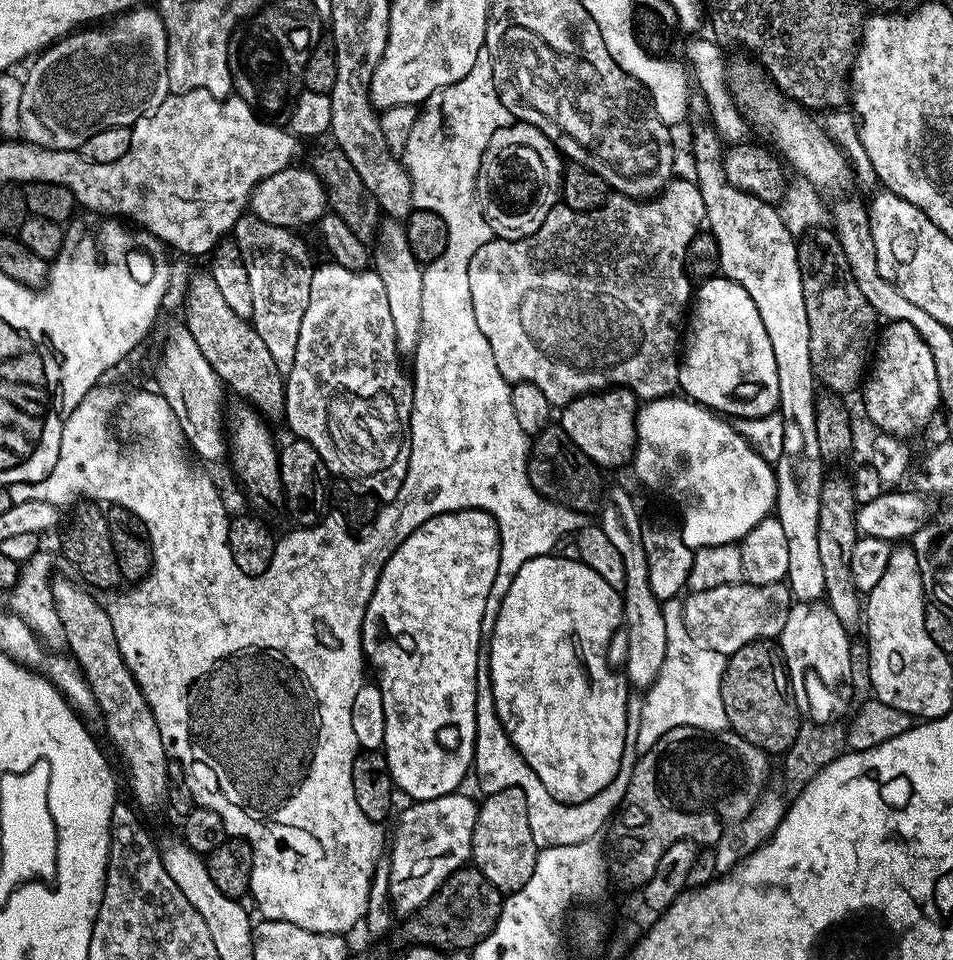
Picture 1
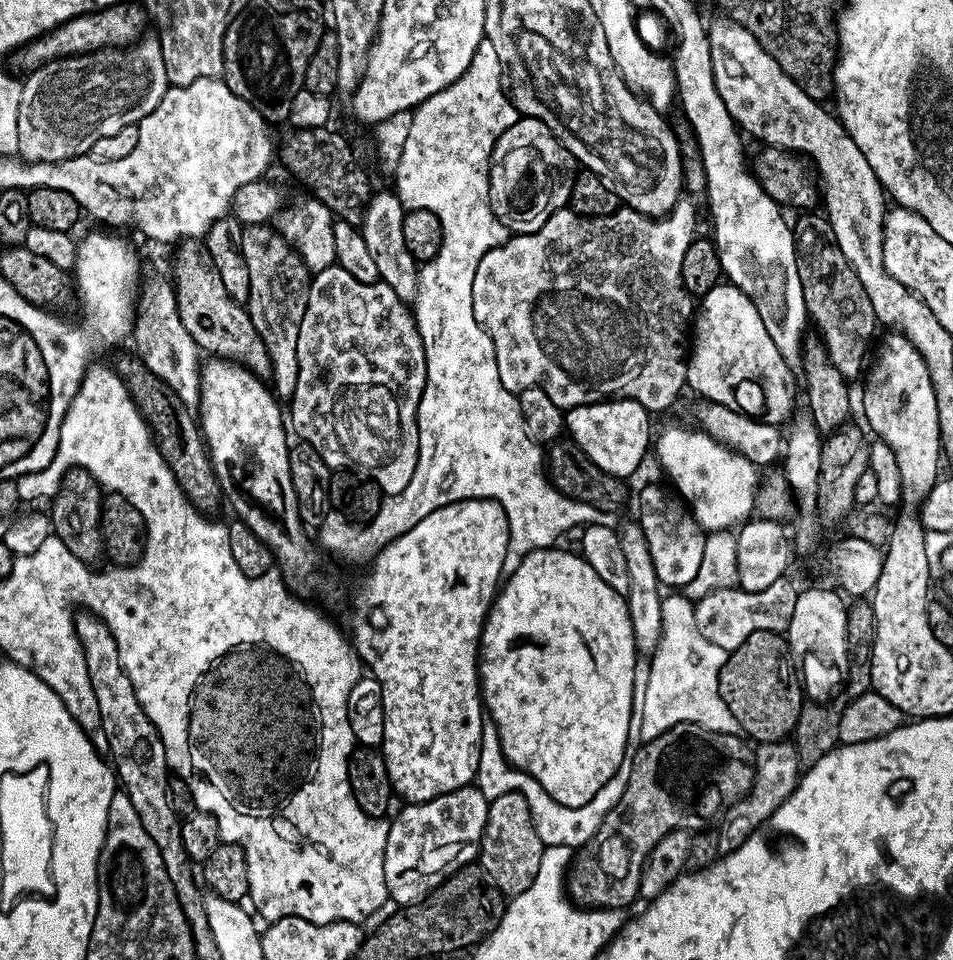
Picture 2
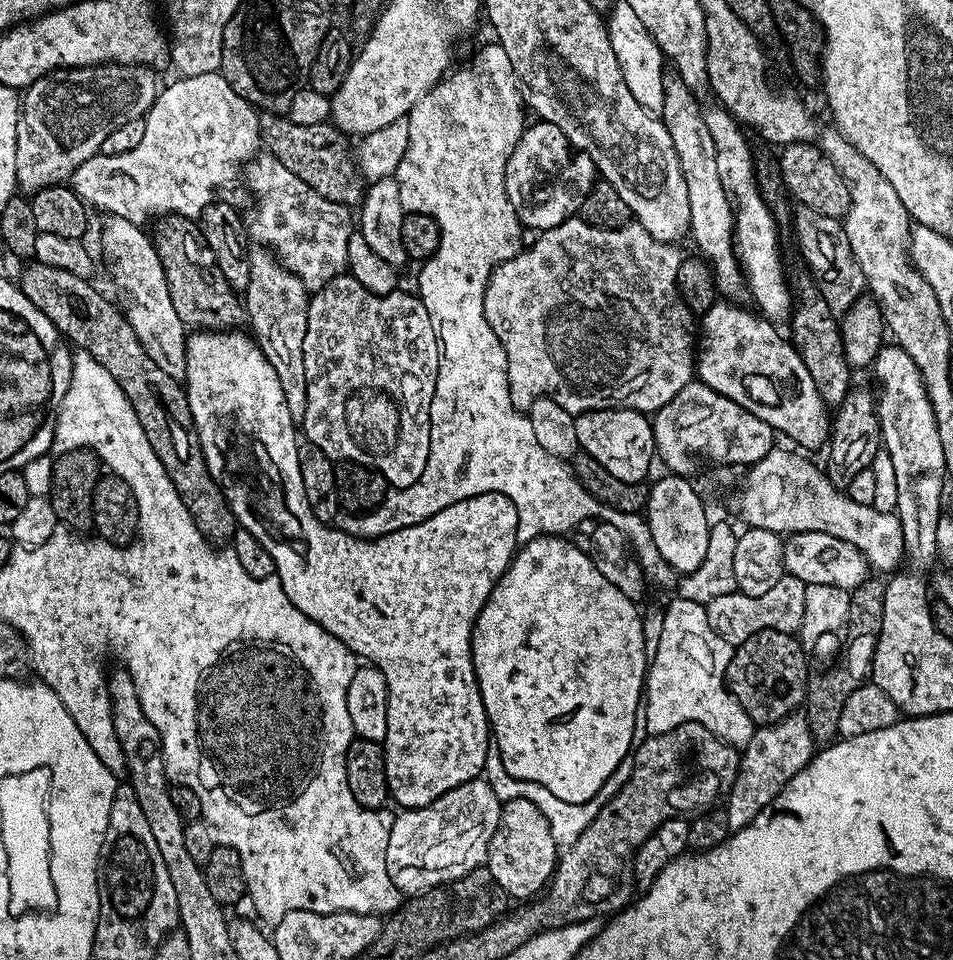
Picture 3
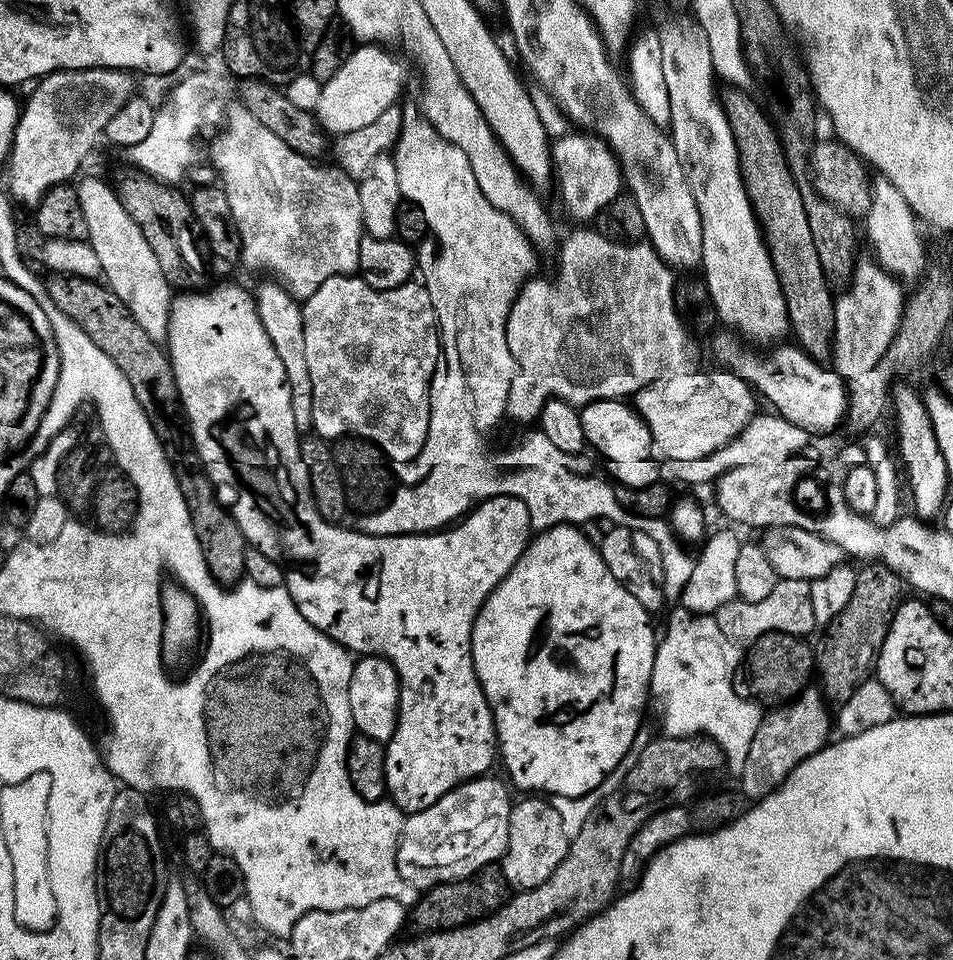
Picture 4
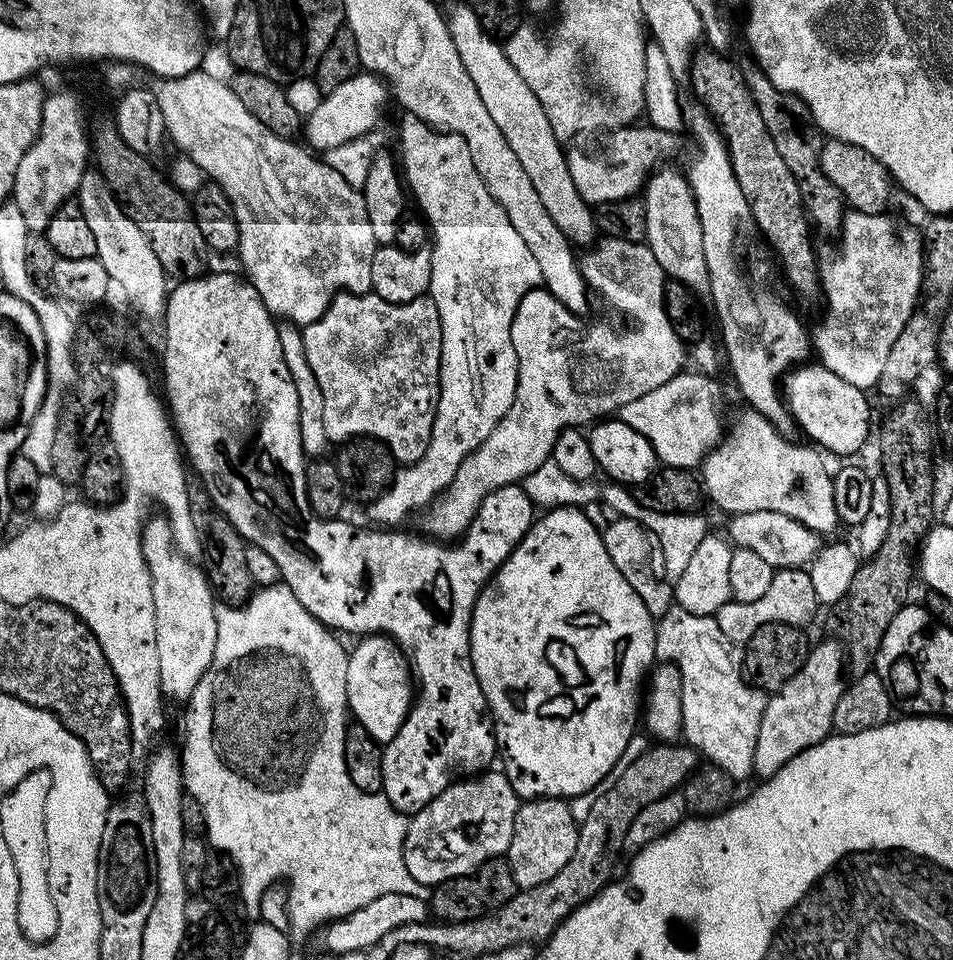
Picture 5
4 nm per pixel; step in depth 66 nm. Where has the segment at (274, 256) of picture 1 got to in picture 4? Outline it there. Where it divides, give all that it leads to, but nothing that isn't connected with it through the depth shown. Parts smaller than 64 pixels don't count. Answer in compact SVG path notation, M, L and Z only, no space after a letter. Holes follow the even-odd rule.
M268 282L260 289L255 289L256 313L262 320L262 330L270 338L270 346L286 369L286 378L290 386L290 402L294 406L294 422L301 434L312 432L314 414L314 390L310 386L310 369L306 367L306 334L304 333L304 314L301 305L284 289L279 282Z

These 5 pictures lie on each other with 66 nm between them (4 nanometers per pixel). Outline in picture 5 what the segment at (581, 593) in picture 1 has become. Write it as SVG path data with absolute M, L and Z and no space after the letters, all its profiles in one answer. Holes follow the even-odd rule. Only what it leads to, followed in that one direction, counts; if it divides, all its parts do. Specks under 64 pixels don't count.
M576 506L547 509L543 513L544 517L541 520L539 517L533 523L518 547L505 558L495 577L480 591L472 611L472 621L468 624L474 674L478 678L478 686L482 686L482 694L492 714L492 727L496 733L499 755L505 756L503 767L506 769L508 781L521 801L583 796L591 793L591 788L599 789L613 775L614 769L624 760L624 751L630 738L637 735L638 717L642 712L642 685L656 660L657 621L650 614L650 610L646 610L646 602L638 598L634 586L630 586L630 582L622 578L610 554L606 554L601 529L596 529L595 522L584 512L587 511Z

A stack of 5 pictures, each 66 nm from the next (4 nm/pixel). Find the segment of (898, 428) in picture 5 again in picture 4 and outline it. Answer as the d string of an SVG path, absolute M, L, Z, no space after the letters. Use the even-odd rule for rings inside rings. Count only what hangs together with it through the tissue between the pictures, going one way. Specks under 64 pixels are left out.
M864 566L856 572L854 594L850 594L850 602L842 606L842 610L831 624L827 625L828 645L824 653L818 656L818 676L820 672L819 691L829 705L838 706L854 694L860 681L869 675L874 661L880 651L882 642L888 633L892 621L892 613L896 605L901 603L900 588L902 581L891 568L883 566Z

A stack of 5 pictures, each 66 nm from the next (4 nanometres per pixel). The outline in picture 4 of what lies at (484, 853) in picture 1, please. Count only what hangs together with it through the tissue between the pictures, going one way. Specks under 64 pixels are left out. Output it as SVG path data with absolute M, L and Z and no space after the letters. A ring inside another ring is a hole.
M544 798L520 799L524 800L517 799L510 810L506 850L498 861L504 880L512 890L542 886L542 882L546 882L546 878L558 870L558 862L566 858L570 843L566 830L562 830L562 818L555 803Z

